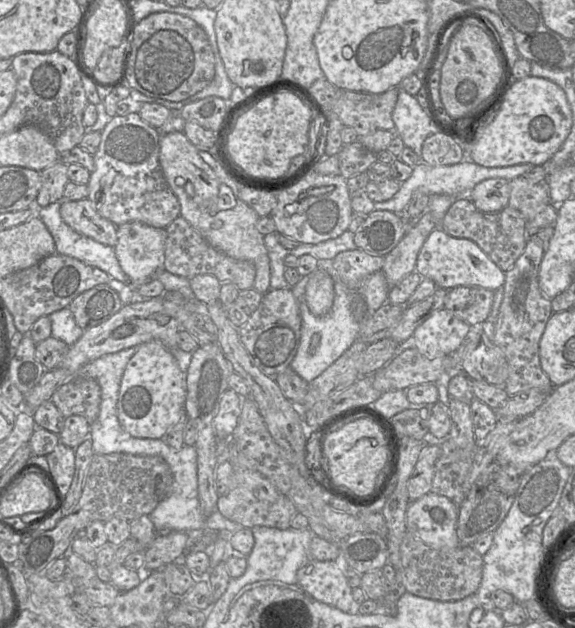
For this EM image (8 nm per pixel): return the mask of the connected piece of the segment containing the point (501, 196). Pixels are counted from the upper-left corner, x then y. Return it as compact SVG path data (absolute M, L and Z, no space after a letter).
M502 178L483 180L469 192L470 200L483 213L495 213L508 206L509 195L509 181Z

